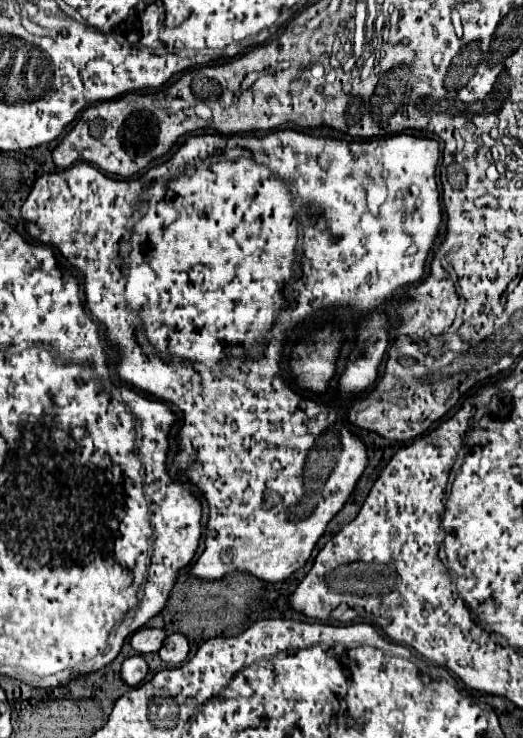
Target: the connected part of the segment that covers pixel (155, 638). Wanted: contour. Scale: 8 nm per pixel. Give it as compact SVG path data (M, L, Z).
M139 629L131 635L129 643L137 653L155 653L159 651L161 643L165 639L165 631L163 629Z

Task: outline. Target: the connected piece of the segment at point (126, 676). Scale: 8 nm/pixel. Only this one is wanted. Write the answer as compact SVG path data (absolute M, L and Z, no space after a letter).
M129 657L123 661L123 667L121 667L121 679L131 685L131 687L137 687L147 675L147 663L143 657Z

